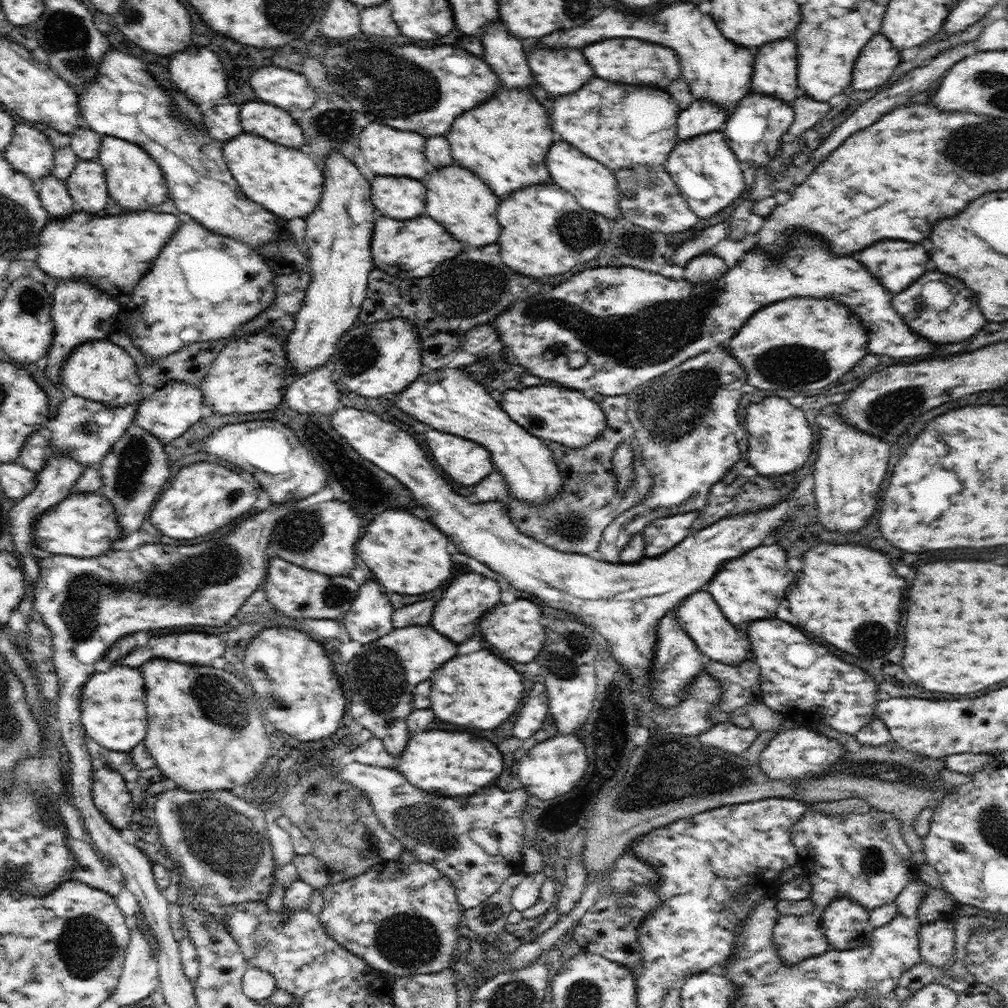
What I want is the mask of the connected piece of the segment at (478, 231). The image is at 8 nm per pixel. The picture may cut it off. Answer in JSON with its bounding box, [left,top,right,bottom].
[426,162,500,248]

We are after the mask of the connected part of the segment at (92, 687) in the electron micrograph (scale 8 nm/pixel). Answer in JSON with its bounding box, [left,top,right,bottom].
[82,664,146,752]

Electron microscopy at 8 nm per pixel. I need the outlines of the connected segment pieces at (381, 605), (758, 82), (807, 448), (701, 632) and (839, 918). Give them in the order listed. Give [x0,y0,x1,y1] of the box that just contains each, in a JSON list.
[[342,580,395,645],[751,40,797,103],[748,396,814,476],[674,588,752,667],[821,898,873,949]]

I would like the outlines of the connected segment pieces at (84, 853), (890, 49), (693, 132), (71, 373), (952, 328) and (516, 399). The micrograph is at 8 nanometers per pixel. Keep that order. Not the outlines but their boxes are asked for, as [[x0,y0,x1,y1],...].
[[65,838,125,897],[852,32,901,90],[677,99,729,142],[60,339,142,408],[892,272,986,344],[500,386,606,448]]

